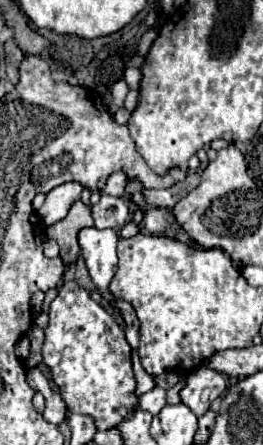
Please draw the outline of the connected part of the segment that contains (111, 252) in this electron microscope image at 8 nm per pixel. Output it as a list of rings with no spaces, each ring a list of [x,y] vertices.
[[[84,228],[80,230],[78,240],[80,240],[80,250],[82,250],[82,256],[86,260],[86,266],[94,284],[100,288],[100,292],[106,292],[118,264],[116,230]]]

